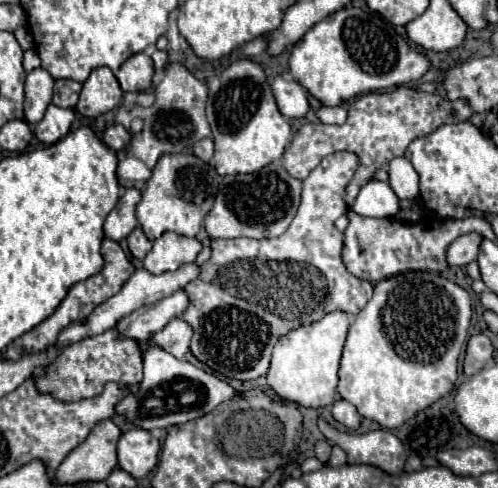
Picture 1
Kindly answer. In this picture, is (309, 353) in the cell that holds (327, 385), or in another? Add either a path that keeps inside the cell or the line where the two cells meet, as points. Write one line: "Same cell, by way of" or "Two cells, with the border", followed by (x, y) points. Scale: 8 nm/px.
Same cell, by way of (315, 370)

